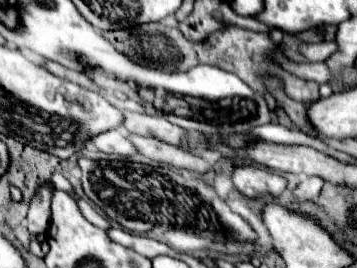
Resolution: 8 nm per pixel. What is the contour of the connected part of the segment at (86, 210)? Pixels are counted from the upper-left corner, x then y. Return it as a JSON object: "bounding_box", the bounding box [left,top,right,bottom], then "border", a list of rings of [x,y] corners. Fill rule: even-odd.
{"bounding_box":[76,198,110,230],"border":[[[76,198],[76,204],[78,204],[78,208],[80,208],[80,212],[82,212],[82,216],[86,216],[94,226],[98,226],[98,228],[102,228],[102,230],[106,230],[106,228],[110,228],[110,224],[108,224],[108,220],[104,220],[86,200],[82,200],[82,198]]]}

